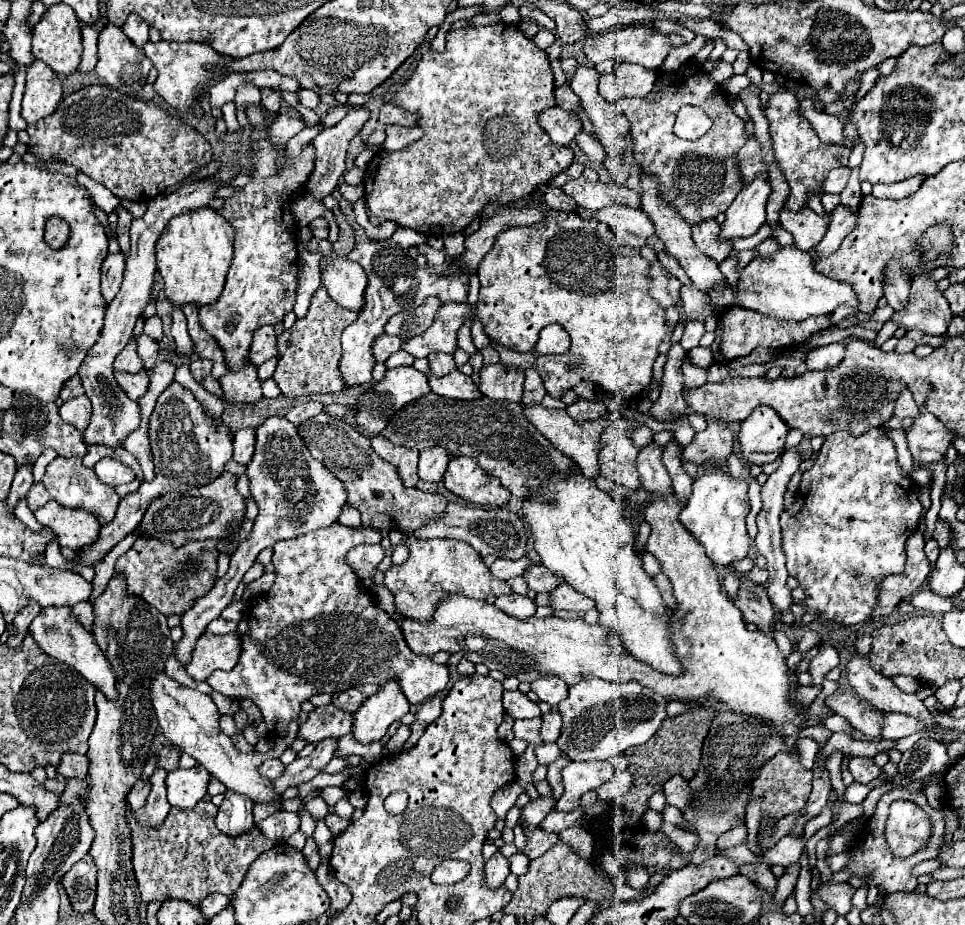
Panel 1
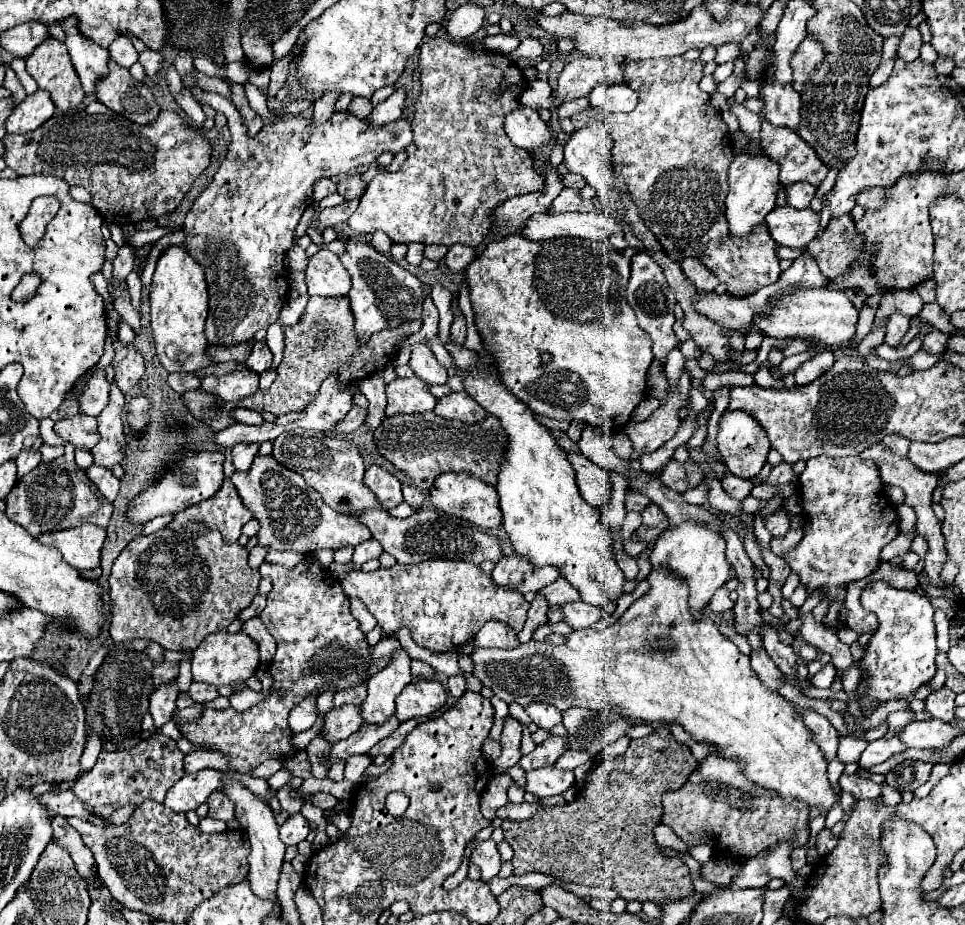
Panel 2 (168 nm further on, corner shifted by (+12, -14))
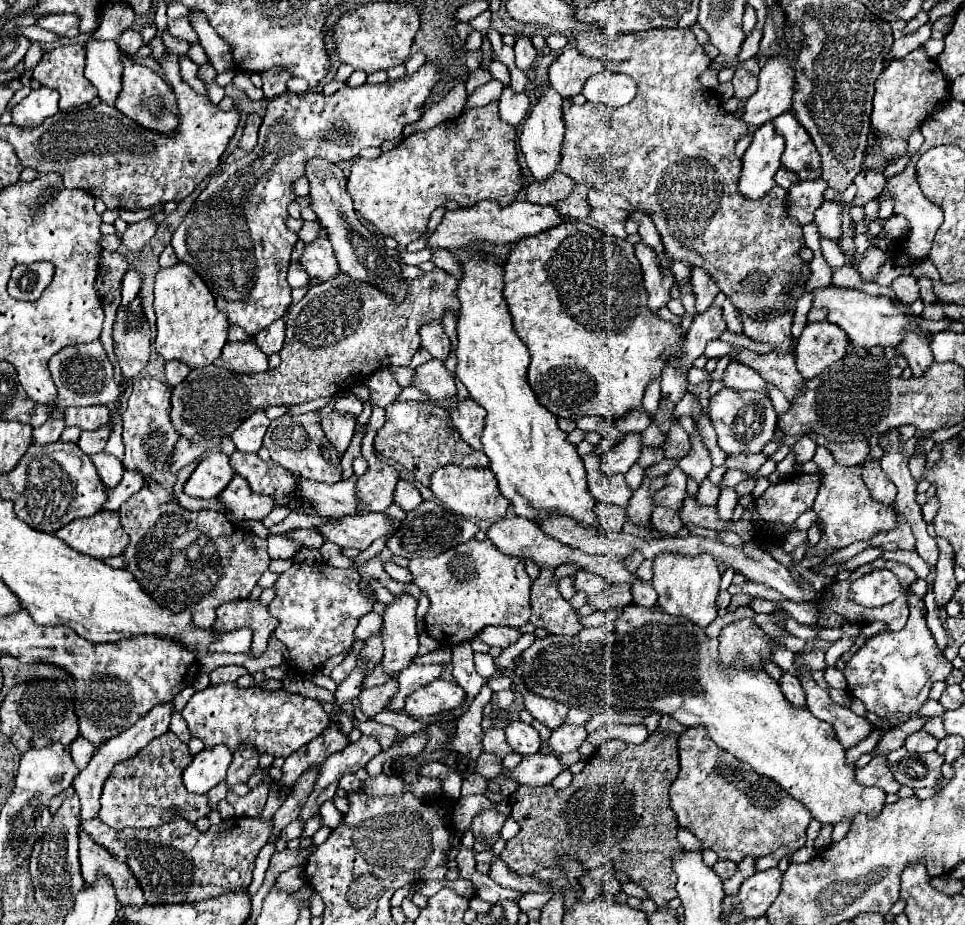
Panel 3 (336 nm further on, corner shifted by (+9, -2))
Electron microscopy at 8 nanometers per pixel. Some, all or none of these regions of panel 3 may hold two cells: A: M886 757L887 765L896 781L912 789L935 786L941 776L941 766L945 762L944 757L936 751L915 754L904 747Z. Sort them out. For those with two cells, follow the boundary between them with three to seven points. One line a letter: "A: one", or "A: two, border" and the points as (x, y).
A: one

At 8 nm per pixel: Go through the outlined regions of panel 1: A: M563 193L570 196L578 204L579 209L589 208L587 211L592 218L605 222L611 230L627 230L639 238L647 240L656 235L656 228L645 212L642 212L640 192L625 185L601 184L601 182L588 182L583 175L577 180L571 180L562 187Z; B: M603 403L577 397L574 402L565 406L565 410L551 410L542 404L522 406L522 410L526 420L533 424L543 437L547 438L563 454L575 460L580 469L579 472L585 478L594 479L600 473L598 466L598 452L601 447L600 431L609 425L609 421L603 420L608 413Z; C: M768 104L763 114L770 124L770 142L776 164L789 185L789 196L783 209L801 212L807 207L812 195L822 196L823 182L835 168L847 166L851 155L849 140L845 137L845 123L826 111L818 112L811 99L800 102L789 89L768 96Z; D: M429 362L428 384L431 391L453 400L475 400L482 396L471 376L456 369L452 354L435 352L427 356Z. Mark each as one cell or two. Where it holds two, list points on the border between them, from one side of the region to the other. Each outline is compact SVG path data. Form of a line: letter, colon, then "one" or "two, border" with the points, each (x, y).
A: two, border (639, 209), (617, 203), (598, 208), (592, 214)
B: two, border (565, 409), (572, 417), (582, 420), (602, 419)
C: two, border (800, 102), (799, 107), (802, 113), (822, 141), (837, 143), (847, 147)
D: two, border (455, 369), (439, 377), (428, 378)

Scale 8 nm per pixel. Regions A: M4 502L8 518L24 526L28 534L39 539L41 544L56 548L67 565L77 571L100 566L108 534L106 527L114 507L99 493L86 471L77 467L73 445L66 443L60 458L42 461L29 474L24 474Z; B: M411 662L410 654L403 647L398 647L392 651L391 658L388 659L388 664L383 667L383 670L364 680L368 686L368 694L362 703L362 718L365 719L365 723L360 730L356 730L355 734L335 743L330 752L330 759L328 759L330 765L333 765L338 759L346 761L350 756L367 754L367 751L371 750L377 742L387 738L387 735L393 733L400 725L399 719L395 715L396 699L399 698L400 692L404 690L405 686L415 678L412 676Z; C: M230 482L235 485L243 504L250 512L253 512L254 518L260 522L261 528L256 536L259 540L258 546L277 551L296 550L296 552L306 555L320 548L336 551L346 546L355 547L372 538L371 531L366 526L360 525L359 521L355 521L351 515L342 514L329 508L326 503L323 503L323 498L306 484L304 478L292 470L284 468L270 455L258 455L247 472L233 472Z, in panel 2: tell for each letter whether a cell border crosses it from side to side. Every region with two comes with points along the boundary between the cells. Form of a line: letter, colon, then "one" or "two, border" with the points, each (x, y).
A: two, border (105, 527), (86, 522), (76, 527), (41, 533), (38, 538)
B: two, border (394, 714), (389, 715), (382, 722), (365, 723)
C: one

